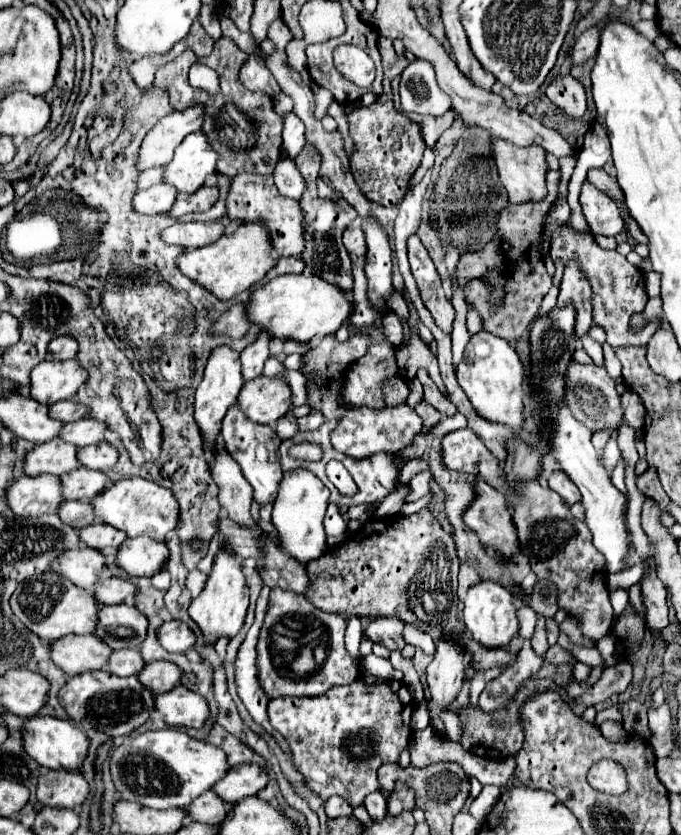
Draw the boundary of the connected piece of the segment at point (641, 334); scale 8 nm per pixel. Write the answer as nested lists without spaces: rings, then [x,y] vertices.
[[[566,227],[562,231],[556,231],[550,243],[550,255],[552,259],[578,259],[588,275],[588,281],[592,285],[592,307],[594,307],[594,323],[600,325],[606,331],[606,343],[612,347],[620,345],[646,345],[654,331],[658,329],[658,319],[648,323],[642,331],[630,333],[628,331],[628,321],[632,313],[640,313],[648,301],[646,289],[644,289],[644,277],[638,267],[630,265],[626,257],[622,257],[616,251],[606,251],[600,249],[594,241],[592,233],[576,233],[572,227]]]

